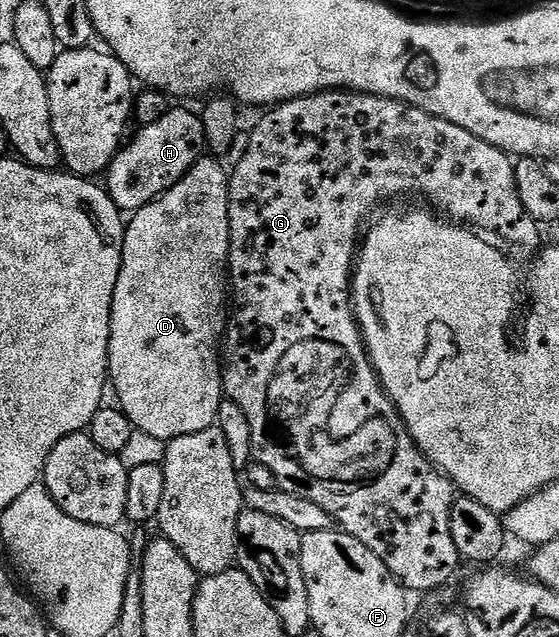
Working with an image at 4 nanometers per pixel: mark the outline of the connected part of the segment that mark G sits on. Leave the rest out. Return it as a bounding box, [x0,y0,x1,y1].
[222,91,541,593]

